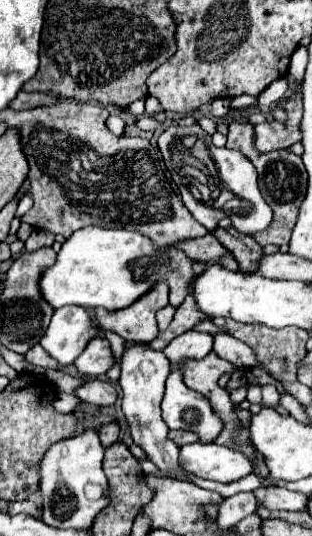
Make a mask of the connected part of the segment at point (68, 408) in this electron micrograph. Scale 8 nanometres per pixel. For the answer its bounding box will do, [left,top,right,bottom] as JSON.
[53,394,81,412]

